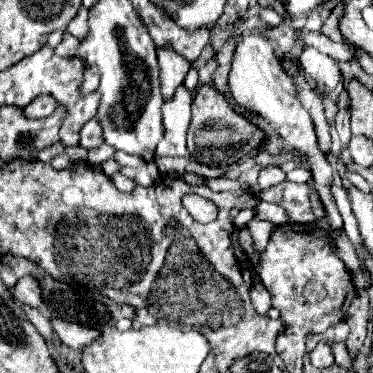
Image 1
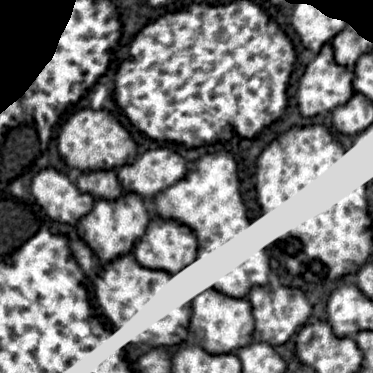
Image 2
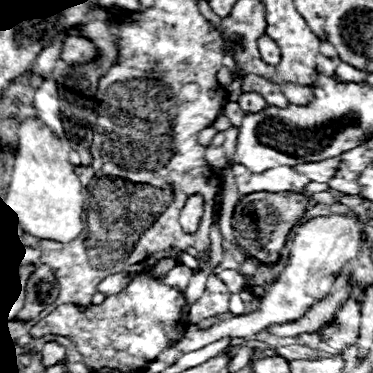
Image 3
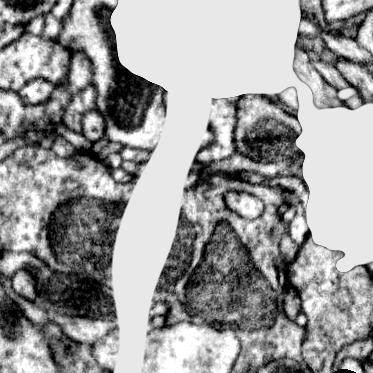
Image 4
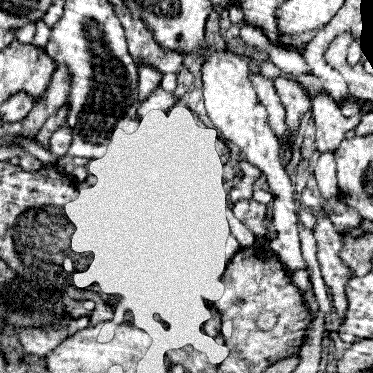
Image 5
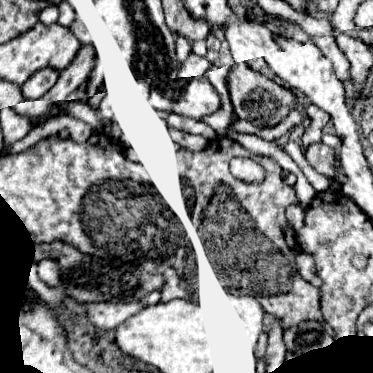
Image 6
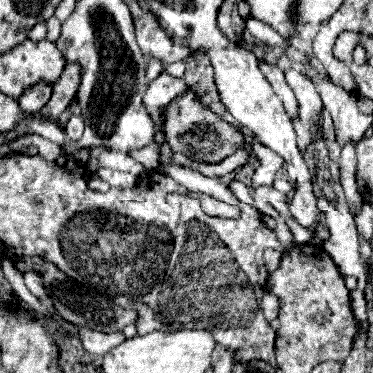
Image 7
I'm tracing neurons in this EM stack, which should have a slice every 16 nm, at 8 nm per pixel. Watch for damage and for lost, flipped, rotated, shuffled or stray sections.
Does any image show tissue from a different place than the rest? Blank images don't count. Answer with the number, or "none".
2

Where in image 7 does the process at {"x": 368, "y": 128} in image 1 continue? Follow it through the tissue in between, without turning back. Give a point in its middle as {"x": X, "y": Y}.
{"x": 350, "y": 125}

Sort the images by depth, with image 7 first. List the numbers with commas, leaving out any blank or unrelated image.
7, 6, 5, 4, 3, 1

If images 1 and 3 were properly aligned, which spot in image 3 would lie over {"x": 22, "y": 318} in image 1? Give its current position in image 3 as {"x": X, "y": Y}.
{"x": 44, "y": 43}

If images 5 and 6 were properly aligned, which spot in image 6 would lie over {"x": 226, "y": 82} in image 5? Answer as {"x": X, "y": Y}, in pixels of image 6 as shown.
{"x": 252, "y": 45}

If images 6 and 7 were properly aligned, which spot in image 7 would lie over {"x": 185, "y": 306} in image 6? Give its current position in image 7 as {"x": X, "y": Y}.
{"x": 163, "y": 336}

